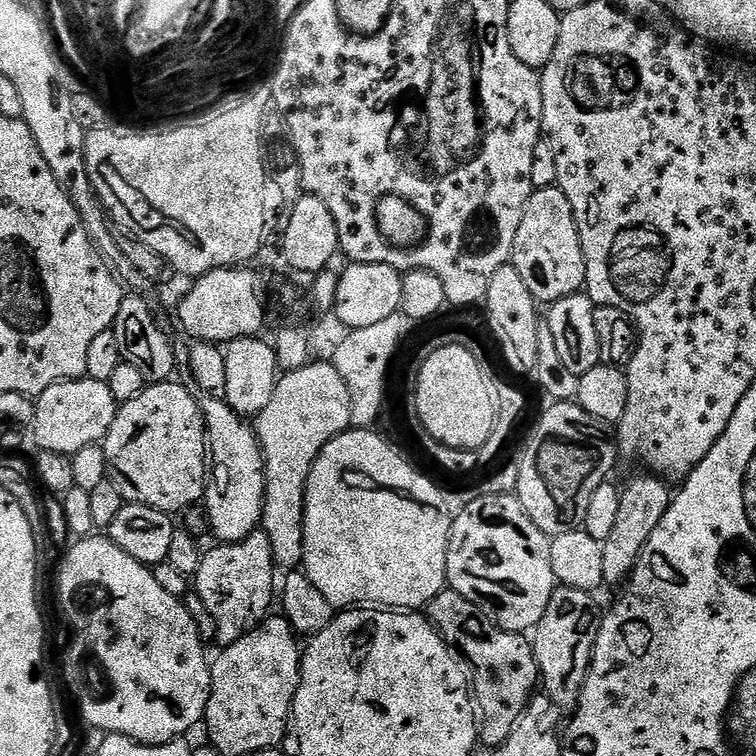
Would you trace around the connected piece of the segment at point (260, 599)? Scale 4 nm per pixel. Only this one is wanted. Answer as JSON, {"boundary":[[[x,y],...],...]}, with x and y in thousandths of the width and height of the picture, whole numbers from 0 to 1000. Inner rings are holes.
{"boundary":[[[348,701],[331,705],[323,714],[316,714],[308,720],[287,718],[286,725],[280,725],[269,731],[265,738],[265,747],[257,763],[257,783],[266,788],[271,798],[272,807],[276,808],[278,817],[283,820],[286,829],[284,851],[291,854],[300,854],[320,844],[325,836],[339,829],[345,820],[356,813],[357,806],[362,799],[362,767],[360,772],[360,724],[357,712]]]}

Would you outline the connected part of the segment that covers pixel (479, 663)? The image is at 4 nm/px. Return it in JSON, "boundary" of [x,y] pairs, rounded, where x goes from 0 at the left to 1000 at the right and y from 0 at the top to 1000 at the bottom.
{"boundary":[[[589,776],[563,802],[563,813],[594,853],[607,858],[622,880],[622,910],[638,948],[632,958],[634,983],[639,988],[642,984],[646,992],[664,987],[664,981],[675,976],[693,935],[712,910],[712,885],[702,845],[685,836],[657,831],[620,794],[611,791],[611,786],[594,776]]]}

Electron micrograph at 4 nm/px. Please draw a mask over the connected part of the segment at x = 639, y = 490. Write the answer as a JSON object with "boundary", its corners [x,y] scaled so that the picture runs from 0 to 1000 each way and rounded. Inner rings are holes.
{"boundary":[[[866,627],[851,628],[839,631],[831,642],[820,646],[813,694],[804,710],[796,716],[796,754],[806,774],[819,774],[835,758],[854,717],[860,717],[860,706],[865,706],[865,696],[876,690],[876,680],[881,680],[881,675],[889,668],[890,647],[884,647],[878,642],[882,639]]]}

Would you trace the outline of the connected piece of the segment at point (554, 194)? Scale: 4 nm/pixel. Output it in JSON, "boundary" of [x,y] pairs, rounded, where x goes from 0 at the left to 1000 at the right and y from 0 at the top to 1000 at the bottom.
{"boundary":[[[739,246],[705,253],[680,315],[675,348],[683,353],[685,362],[690,362],[696,384],[701,384],[704,393],[716,403],[729,405],[734,397],[763,390],[772,381],[775,352],[770,320],[765,315],[754,267]]]}

